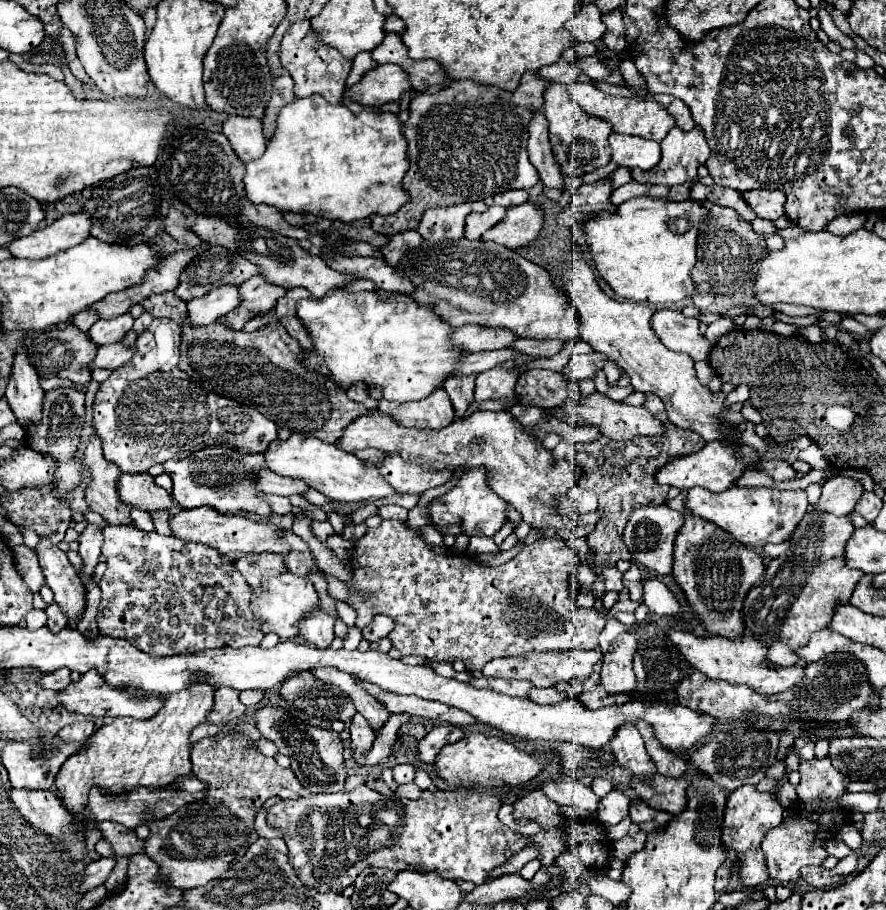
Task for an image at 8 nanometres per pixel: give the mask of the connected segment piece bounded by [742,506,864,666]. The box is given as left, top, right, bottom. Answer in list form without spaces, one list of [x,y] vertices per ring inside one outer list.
[[[814,506],[804,514],[804,518],[800,520],[800,524],[796,526],[792,538],[790,538],[790,548],[786,550],[784,556],[774,558],[764,574],[764,582],[760,578],[760,582],[756,586],[752,586],[750,594],[746,596],[746,604],[742,608],[742,616],[744,616],[744,624],[746,630],[752,632],[754,638],[776,638],[770,646],[768,646],[768,660],[780,666],[790,666],[798,662],[798,656],[794,654],[796,648],[806,646],[806,642],[810,640],[810,634],[828,628],[834,610],[840,604],[846,604],[854,592],[854,586],[858,584],[858,580],[864,576],[862,570],[852,570],[846,566],[844,554],[846,554],[846,542],[850,540],[850,534],[854,532],[854,524],[850,516],[834,516],[834,514],[814,514]]]

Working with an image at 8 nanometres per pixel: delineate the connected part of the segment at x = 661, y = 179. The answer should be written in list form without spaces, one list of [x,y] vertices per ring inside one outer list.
[[[692,128],[688,132],[684,130],[670,130],[670,134],[662,140],[662,160],[658,162],[658,166],[654,166],[652,170],[646,172],[636,172],[632,170],[632,178],[636,182],[642,184],[664,184],[664,186],[676,186],[676,184],[684,184],[688,180],[698,180],[698,166],[702,166],[710,156],[710,148],[706,138],[702,138],[702,130]]]

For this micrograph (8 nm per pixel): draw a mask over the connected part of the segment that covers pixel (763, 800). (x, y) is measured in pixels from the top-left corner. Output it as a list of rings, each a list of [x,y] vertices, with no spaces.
[[[742,786],[728,796],[724,822],[722,822],[722,842],[726,848],[734,850],[740,858],[740,878],[744,886],[758,886],[768,880],[766,862],[762,854],[762,838],[766,832],[782,822],[782,804],[770,792],[758,792],[756,786]]]

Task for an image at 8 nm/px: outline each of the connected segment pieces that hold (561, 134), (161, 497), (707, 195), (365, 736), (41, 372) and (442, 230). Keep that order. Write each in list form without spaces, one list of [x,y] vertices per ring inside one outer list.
[[[550,84],[544,92],[544,116],[548,120],[548,134],[552,144],[552,154],[560,164],[564,176],[582,176],[592,172],[594,168],[606,166],[610,162],[610,124],[600,118],[588,116],[578,104],[572,102],[568,86],[564,84]]]
[[[148,472],[120,474],[116,486],[124,502],[130,502],[134,508],[140,508],[144,512],[172,508],[172,496],[164,488],[156,486],[154,476]]]
[[[696,182],[694,188],[692,188],[692,198],[700,200],[700,202],[708,200],[708,202],[714,202],[718,206],[728,206],[728,208],[736,210],[742,218],[746,218],[746,222],[756,220],[754,210],[750,210],[750,206],[746,206],[742,194],[736,192],[736,190],[720,188],[720,186],[702,186],[700,182]]]
[[[354,714],[350,720],[350,740],[352,740],[352,754],[366,752],[376,738],[376,730],[370,728],[370,722],[362,718],[362,714]]]
[[[68,324],[64,330],[48,328],[48,330],[36,334],[32,344],[26,348],[26,354],[40,378],[60,376],[60,378],[70,378],[72,382],[78,382],[78,384],[86,384],[86,382],[90,382],[90,370],[86,366],[92,362],[92,358],[96,354],[96,344],[90,342],[90,338],[82,330]]]
[[[466,202],[452,208],[434,208],[426,210],[418,232],[428,242],[444,242],[444,240],[462,240],[466,216],[472,212],[484,212],[488,206],[484,202]]]

